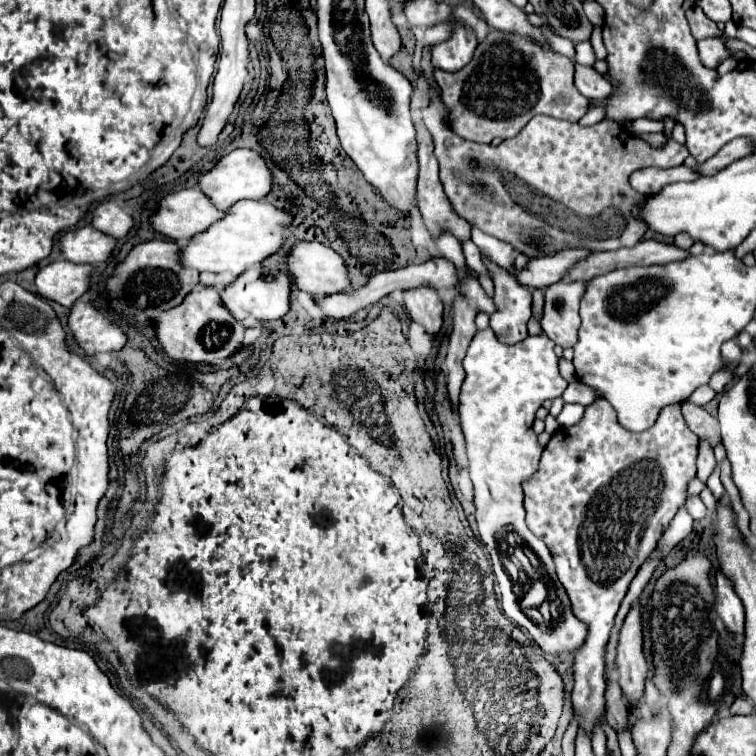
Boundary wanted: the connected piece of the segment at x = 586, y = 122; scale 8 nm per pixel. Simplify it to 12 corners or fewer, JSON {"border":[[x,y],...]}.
{"border":[[597,103],[580,119],[591,126],[605,118],[605,105]]}

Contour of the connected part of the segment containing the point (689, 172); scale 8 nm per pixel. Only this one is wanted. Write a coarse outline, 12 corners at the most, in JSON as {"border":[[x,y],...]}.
{"border":[[643,167],[629,175],[641,195],[657,193],[663,185],[693,181],[695,169]]}

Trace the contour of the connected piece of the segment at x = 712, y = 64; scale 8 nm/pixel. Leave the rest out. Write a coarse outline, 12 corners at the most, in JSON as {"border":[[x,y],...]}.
{"border":[[725,39],[697,41],[699,57],[709,69],[717,69],[725,59],[741,59]]}

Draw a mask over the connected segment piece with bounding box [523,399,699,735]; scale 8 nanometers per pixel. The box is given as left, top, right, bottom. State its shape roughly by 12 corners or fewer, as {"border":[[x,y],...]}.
{"border":[[605,399],[525,483],[587,637],[573,711],[603,715],[613,617],[695,479],[681,405],[633,433]]}

